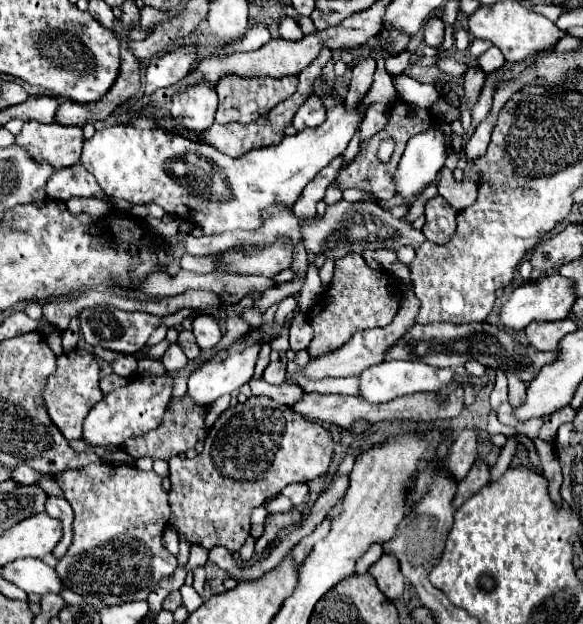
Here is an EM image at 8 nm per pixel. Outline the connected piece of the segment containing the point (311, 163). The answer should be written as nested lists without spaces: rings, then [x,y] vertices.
[[[362,99],[354,109],[346,105],[336,105],[326,111],[326,121],[314,129],[302,129],[292,137],[284,137],[282,143],[272,145],[270,149],[252,149],[244,157],[232,159],[224,157],[208,145],[194,143],[190,139],[170,135],[162,129],[132,129],[132,127],[102,127],[84,143],[80,163],[88,173],[92,173],[102,187],[102,191],[114,199],[124,199],[132,205],[158,203],[168,215],[178,215],[192,223],[198,223],[204,229],[204,235],[224,233],[224,231],[252,231],[260,227],[260,211],[274,203],[284,203],[288,207],[300,197],[302,189],[322,171],[332,159],[340,157],[360,127],[364,113],[360,111]]]

